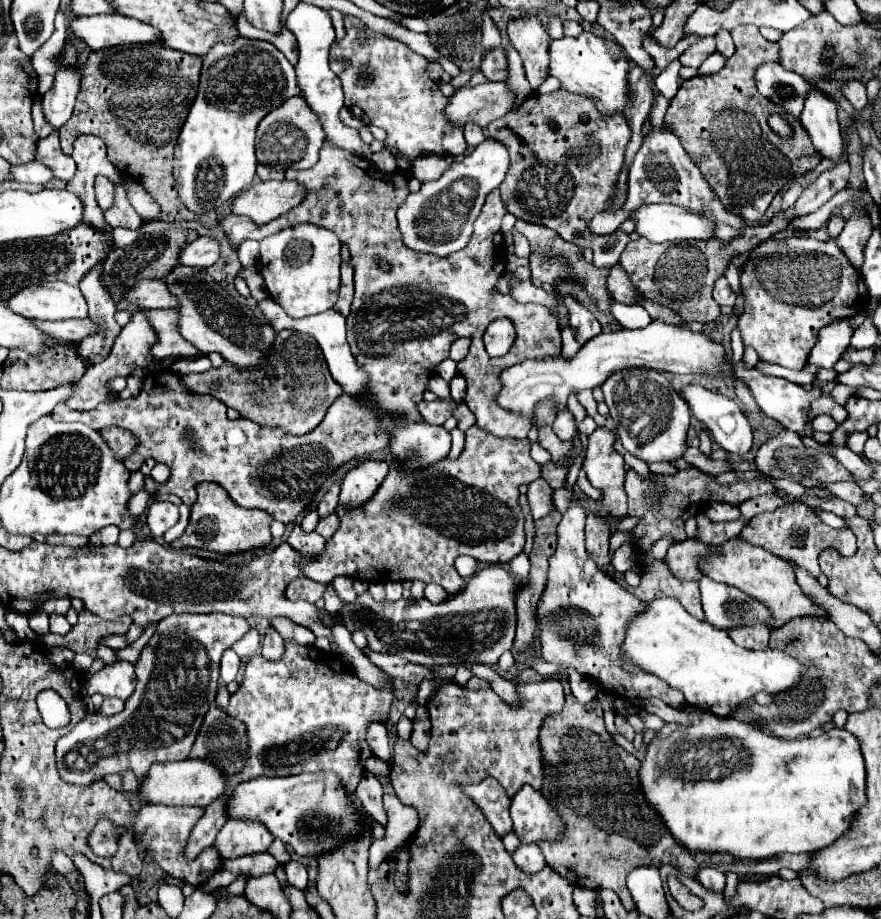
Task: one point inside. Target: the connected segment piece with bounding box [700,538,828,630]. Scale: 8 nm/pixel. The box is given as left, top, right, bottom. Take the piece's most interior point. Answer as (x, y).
(767, 579)

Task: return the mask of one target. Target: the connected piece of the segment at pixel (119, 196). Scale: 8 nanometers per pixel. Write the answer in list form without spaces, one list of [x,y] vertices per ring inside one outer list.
[[[126,182],[116,184],[116,192],[114,192],[114,204],[102,212],[106,224],[110,224],[112,228],[128,228],[128,230],[138,230],[144,220],[140,218],[140,214],[128,204],[128,196],[126,196]]]

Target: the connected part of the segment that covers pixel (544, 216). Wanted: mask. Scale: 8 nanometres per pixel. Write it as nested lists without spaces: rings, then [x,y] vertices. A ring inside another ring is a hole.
[[[568,90],[530,94],[518,110],[488,124],[486,136],[504,144],[510,152],[510,168],[500,184],[506,210],[518,220],[556,230],[566,242],[592,248],[594,266],[614,266],[630,242],[628,234],[616,230],[598,236],[588,230],[588,222],[594,214],[604,212],[614,198],[630,134],[624,116],[606,120],[584,96]]]

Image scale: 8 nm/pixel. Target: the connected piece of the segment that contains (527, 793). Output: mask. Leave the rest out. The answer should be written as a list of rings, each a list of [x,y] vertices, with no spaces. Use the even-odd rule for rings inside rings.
[[[526,786],[514,798],[510,806],[510,816],[514,822],[514,832],[520,842],[540,842],[558,840],[566,826],[558,812],[548,804],[542,792]]]

